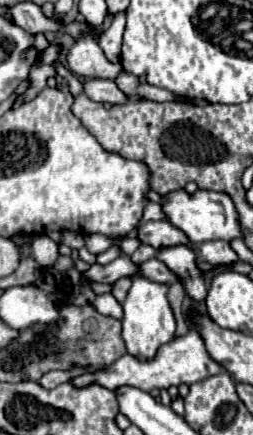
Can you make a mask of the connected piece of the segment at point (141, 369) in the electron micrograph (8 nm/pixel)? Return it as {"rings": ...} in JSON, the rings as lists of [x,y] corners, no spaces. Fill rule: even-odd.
{"rings":[[[193,328],[189,330],[185,336],[175,338],[173,342],[165,344],[157,358],[151,362],[141,362],[129,354],[121,356],[115,364],[107,366],[105,370],[99,370],[95,374],[81,374],[73,378],[75,386],[87,386],[91,382],[99,382],[101,386],[115,390],[123,384],[127,386],[135,386],[139,390],[151,392],[153,388],[169,388],[169,386],[179,386],[179,384],[195,384],[199,380],[205,380],[207,376],[217,376],[219,372],[223,372],[223,368],[219,368],[219,364],[215,364],[215,360],[211,360],[211,356],[207,356],[207,348],[203,344],[203,336],[199,336],[199,332]]]}

